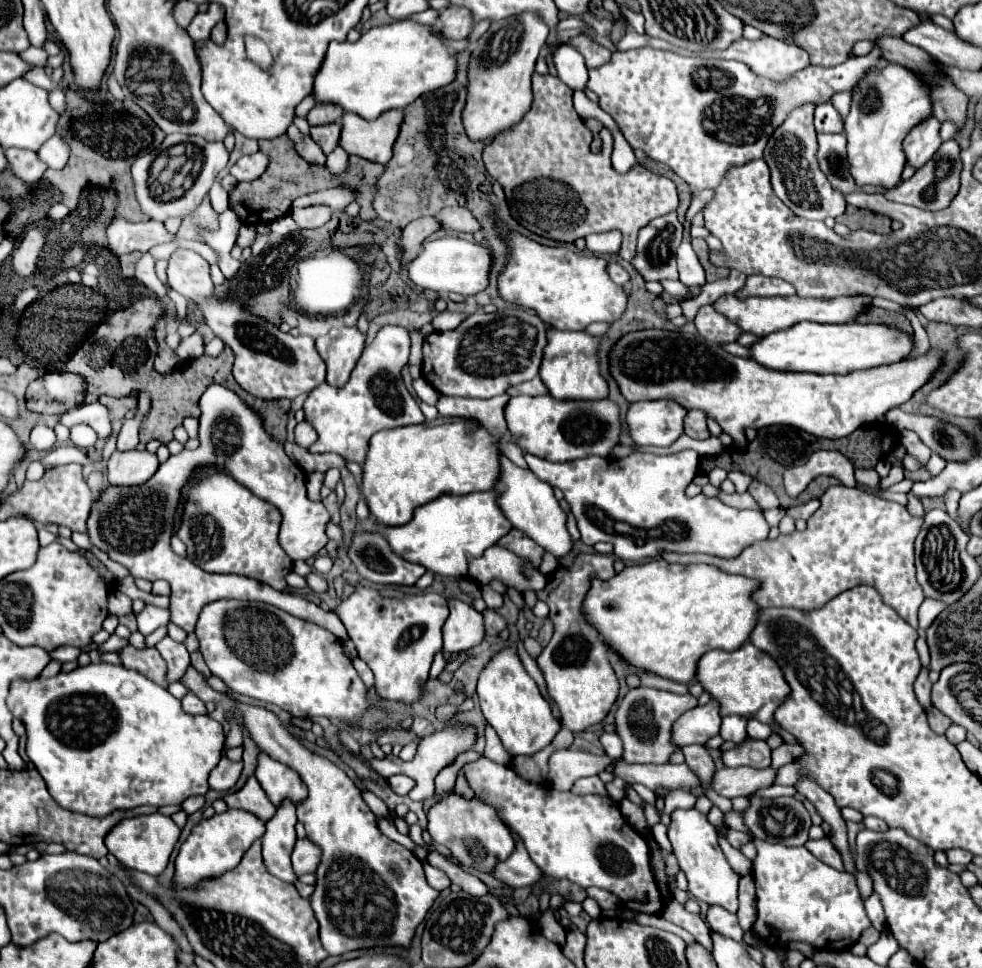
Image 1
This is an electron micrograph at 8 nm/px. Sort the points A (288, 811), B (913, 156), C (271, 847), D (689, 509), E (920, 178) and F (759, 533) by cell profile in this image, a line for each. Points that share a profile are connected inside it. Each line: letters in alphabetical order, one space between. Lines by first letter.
A C
B
D F
E

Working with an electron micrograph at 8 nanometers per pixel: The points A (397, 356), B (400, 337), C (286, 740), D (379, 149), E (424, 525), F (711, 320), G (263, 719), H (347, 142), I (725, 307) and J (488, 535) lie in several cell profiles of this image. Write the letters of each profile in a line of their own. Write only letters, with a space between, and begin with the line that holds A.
A B
C G
D H
E J
F
I

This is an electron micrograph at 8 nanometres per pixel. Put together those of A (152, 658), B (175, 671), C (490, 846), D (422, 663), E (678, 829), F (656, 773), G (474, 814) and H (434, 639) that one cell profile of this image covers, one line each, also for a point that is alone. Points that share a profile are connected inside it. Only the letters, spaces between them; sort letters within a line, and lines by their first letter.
A
B
C G
D H
E
F

